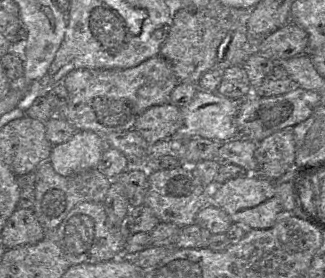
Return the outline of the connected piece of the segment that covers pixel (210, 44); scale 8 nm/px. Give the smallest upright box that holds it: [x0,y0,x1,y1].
[159,10,227,84]

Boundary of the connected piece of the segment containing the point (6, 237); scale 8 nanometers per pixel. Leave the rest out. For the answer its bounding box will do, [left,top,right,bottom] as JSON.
[1,208,46,248]

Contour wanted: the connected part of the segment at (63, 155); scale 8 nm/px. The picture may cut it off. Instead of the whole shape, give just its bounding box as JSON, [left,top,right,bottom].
[49,130,107,176]

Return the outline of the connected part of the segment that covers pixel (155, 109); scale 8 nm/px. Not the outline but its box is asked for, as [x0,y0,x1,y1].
[134,103,181,144]

